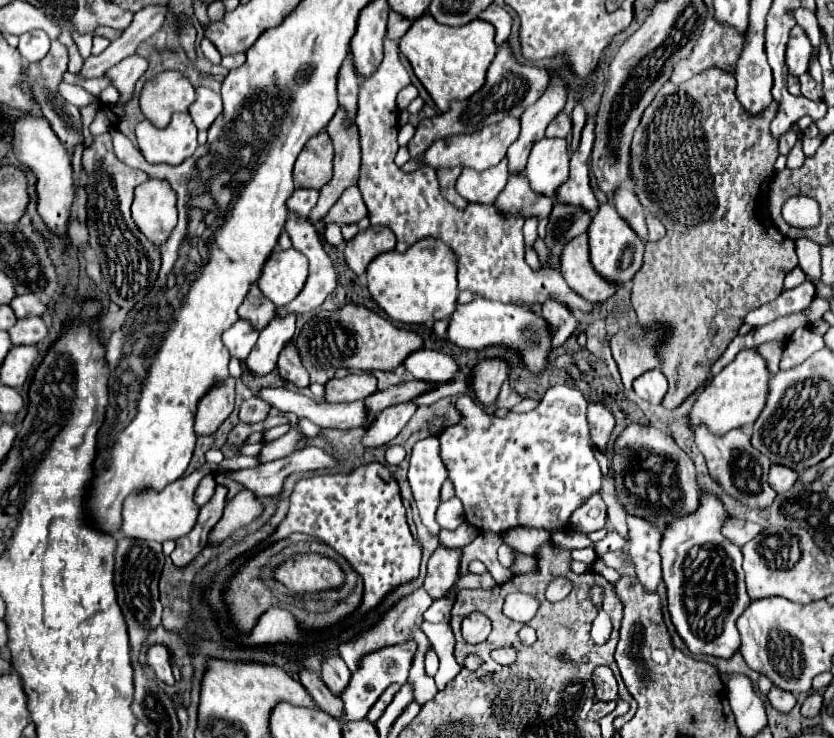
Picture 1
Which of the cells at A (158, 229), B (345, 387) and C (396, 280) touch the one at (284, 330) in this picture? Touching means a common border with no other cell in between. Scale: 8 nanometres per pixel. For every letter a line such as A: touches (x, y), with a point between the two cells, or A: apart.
A: apart
B: apart
C: apart

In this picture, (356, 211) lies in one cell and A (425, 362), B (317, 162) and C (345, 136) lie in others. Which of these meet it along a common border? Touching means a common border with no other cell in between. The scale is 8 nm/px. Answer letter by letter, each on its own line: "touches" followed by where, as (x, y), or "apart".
A: apart
B: apart
C: touches (336, 201)

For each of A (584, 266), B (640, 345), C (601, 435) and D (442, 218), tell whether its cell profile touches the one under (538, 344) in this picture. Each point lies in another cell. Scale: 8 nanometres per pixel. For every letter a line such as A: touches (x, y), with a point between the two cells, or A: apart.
A: apart
B: apart
C: apart
D: touches (502, 302)

